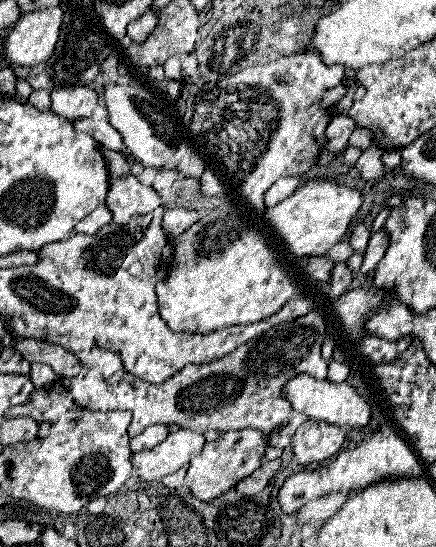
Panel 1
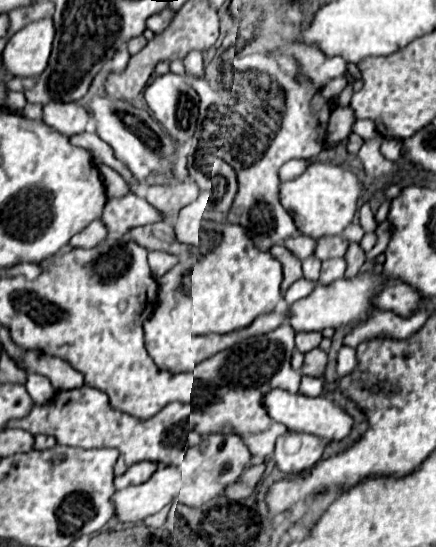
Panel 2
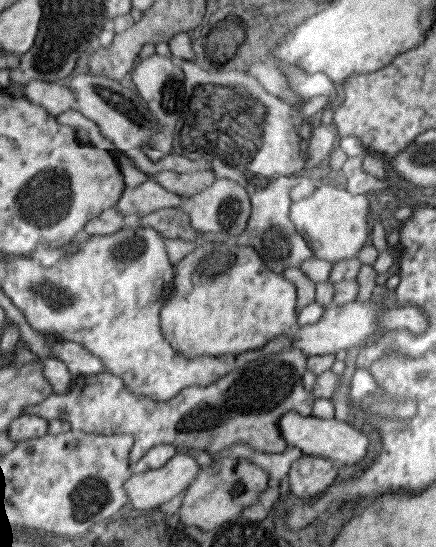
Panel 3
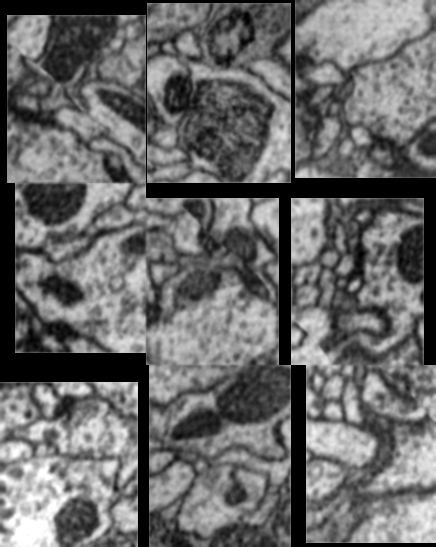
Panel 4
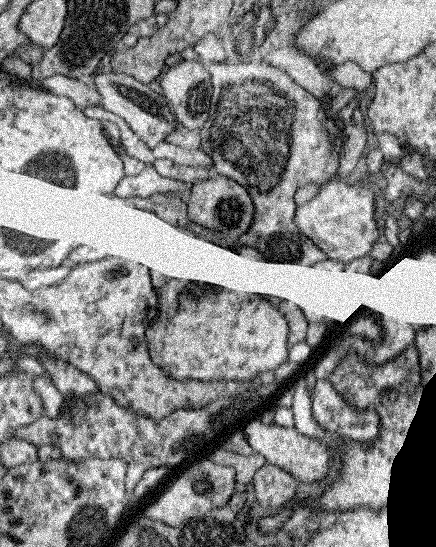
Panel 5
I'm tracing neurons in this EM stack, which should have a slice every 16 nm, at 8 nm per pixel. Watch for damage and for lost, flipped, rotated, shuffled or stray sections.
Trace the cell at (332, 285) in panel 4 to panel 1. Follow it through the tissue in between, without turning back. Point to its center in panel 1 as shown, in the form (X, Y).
(341, 280)

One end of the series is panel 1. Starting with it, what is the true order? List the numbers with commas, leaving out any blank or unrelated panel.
1, 2, 3, 4, 5

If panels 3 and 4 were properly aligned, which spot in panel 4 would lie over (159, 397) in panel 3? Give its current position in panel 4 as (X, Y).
(157, 403)

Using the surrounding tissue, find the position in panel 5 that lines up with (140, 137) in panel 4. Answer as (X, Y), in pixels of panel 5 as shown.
(156, 127)

